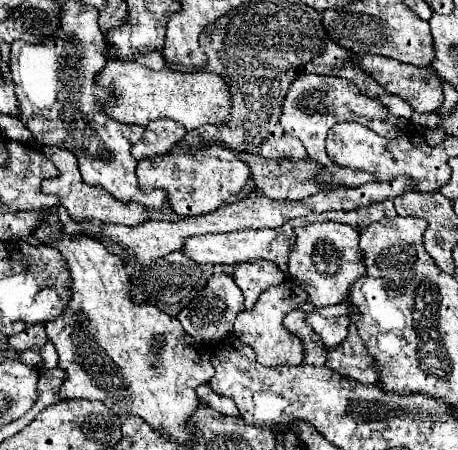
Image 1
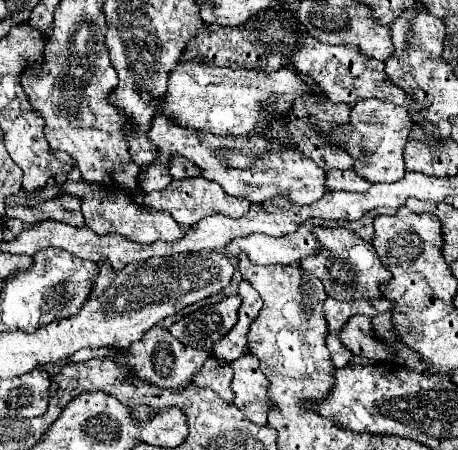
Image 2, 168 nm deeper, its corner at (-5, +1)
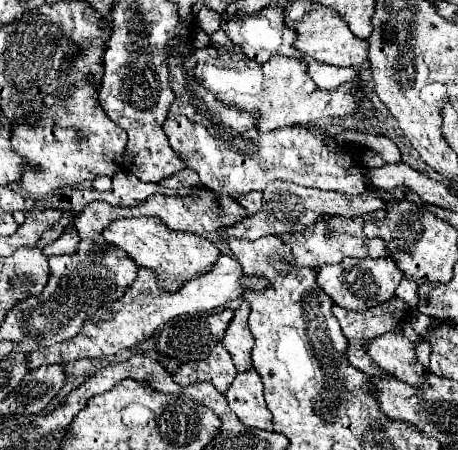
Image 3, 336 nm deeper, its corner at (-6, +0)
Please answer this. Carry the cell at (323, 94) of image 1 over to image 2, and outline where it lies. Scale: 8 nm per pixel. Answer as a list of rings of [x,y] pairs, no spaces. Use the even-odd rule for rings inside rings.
[[[367,98],[353,106],[351,120],[345,126],[335,126],[329,134],[317,132],[327,144],[333,140],[341,142],[347,140],[347,154],[353,158],[353,172],[357,172],[361,178],[365,178],[371,184],[381,182],[397,182],[405,174],[403,166],[403,148],[409,140],[409,132],[413,128],[413,120],[409,118],[409,110],[401,108],[393,102],[379,100],[379,98]]]

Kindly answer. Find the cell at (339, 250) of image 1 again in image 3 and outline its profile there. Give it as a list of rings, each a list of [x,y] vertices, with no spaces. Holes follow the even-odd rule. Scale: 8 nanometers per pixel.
[[[346,259],[338,265],[322,265],[318,269],[318,287],[344,309],[364,311],[394,297],[402,273],[390,259]]]

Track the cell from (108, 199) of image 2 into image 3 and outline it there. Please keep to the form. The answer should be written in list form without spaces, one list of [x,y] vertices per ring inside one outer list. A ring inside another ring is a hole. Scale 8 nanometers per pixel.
[[[154,217],[114,221],[104,231],[104,237],[108,243],[124,249],[138,263],[138,267],[152,269],[156,273],[158,287],[168,293],[182,289],[182,285],[190,279],[206,275],[222,253],[214,243],[204,237],[190,233],[170,233],[170,229],[166,229],[160,221],[154,221]]]

